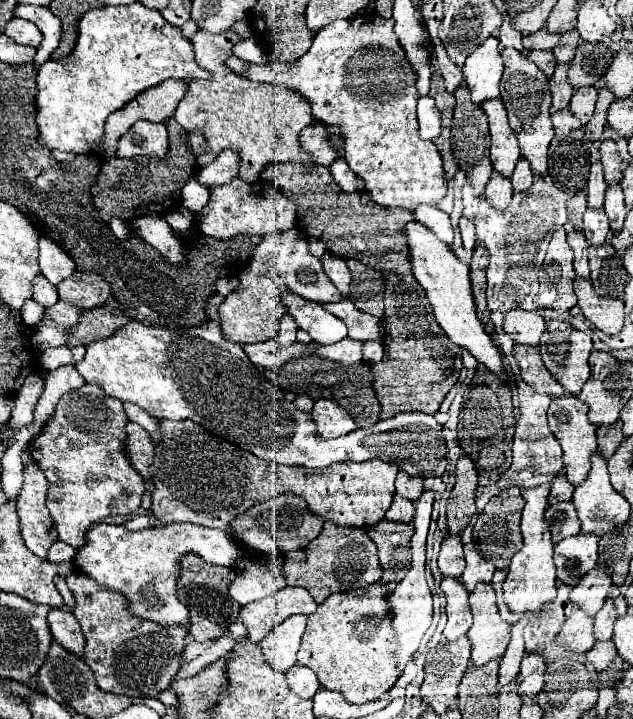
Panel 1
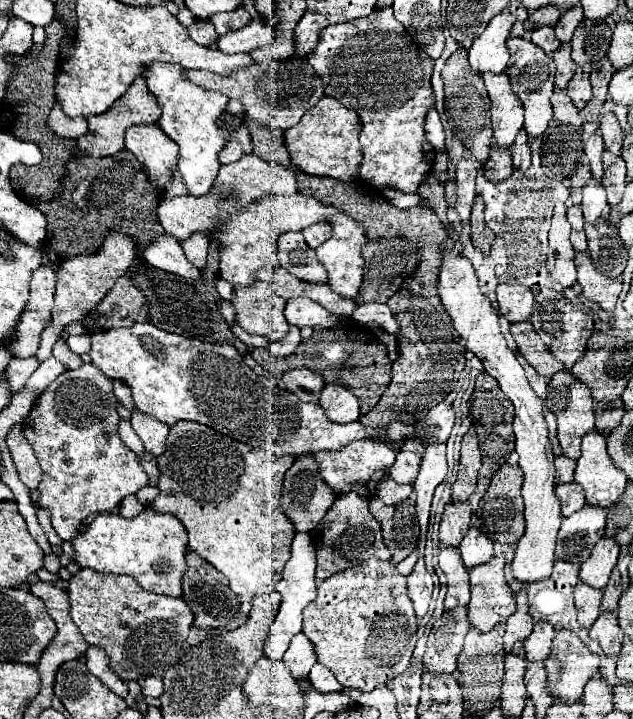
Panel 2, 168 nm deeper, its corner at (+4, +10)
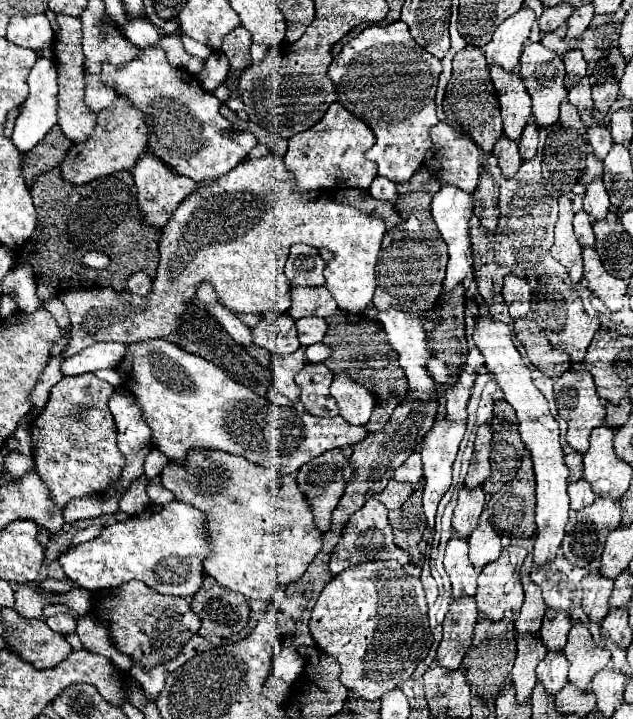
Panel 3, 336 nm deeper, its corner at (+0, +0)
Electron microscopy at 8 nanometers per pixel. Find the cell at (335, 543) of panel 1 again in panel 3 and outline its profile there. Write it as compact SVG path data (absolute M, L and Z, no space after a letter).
M370 498L348 520L346 530L344 530L344 534L342 534L334 554L330 558L330 572L332 572L332 576L336 576L342 570L346 570L346 566L372 562L372 560L398 560L400 564L408 564L410 562L410 556L392 542L392 526L388 524L388 510L376 498Z

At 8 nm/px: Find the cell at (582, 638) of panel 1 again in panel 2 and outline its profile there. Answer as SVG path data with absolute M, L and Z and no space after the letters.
M578 584L574 588L574 600L576 600L576 612L578 612L578 626L590 628L600 614L598 606L602 600L602 590L594 590L586 584Z

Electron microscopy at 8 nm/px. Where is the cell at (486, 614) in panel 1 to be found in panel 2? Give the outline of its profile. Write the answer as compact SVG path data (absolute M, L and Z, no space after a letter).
M494 556L490 562L480 564L478 568L470 570L470 592L472 592L472 600L468 604L468 620L472 624L472 628L476 628L478 632L490 632L494 626L504 624L514 612L516 612L516 600L514 600L514 592L508 588L506 578L504 578L504 556Z

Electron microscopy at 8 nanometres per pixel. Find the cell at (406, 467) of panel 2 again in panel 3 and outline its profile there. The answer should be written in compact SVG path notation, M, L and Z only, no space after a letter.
M412 452L406 462L394 472L394 480L416 484L422 478L422 458L420 452Z

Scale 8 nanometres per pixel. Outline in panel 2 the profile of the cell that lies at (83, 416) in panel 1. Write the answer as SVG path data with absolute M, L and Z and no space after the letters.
M82 364L78 370L60 374L22 420L24 436L42 466L38 506L52 514L52 526L62 540L74 540L80 526L94 514L114 512L126 496L148 484L138 456L118 436L116 406L112 380L94 364Z

